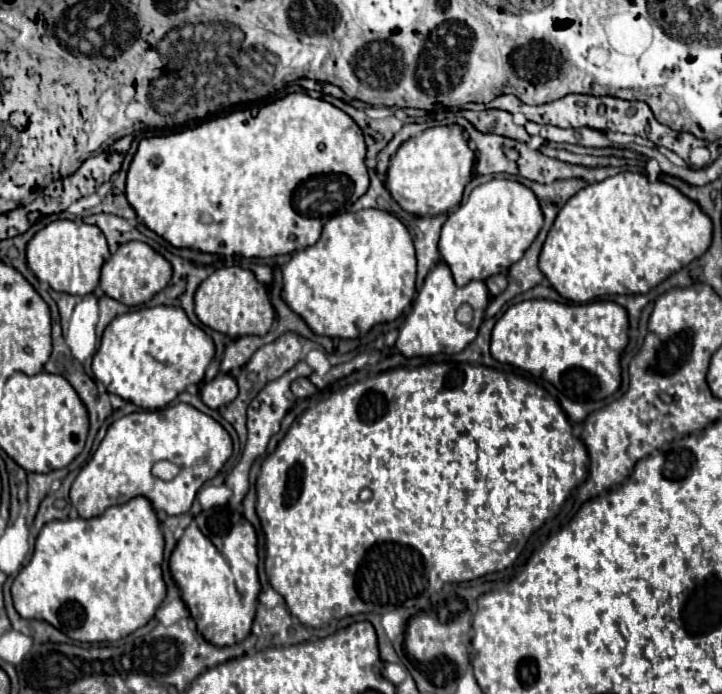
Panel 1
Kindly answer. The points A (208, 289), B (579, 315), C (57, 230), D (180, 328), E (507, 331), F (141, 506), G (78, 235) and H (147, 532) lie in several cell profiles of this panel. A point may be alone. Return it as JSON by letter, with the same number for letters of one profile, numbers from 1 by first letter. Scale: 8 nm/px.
{"A":1,"B":2,"C":3,"D":4,"E":2,"F":5,"G":3,"H":5}

